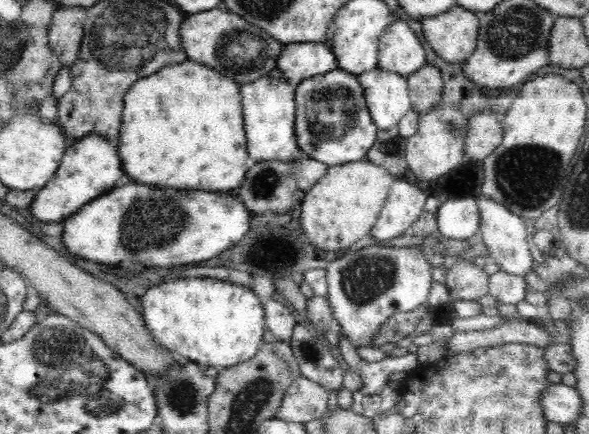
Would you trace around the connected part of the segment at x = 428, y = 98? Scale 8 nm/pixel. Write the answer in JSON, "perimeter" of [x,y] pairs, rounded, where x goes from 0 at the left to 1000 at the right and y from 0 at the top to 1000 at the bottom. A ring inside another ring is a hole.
{"perimeter":[[[735,150],[710,157],[689,177],[698,244],[708,263],[725,260],[752,228],[752,173]]]}

